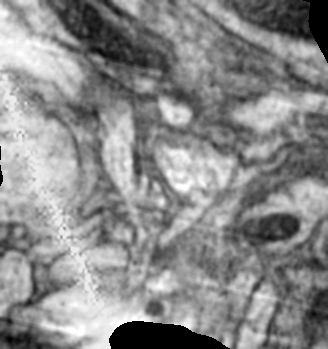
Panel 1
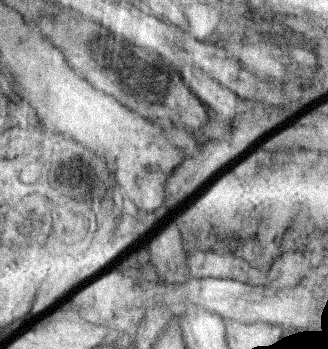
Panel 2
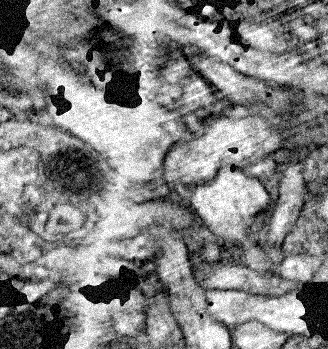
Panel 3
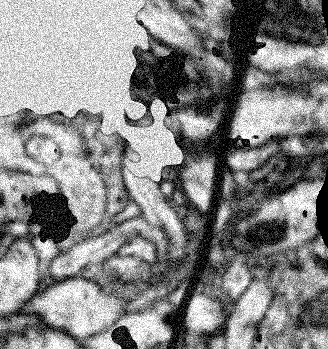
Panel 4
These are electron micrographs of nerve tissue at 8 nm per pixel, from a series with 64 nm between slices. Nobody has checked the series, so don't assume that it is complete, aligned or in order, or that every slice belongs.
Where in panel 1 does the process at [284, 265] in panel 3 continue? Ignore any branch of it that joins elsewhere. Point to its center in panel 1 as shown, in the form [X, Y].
[251, 337]

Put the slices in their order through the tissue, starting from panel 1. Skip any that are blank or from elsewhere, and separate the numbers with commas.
1, 4, 2, 3

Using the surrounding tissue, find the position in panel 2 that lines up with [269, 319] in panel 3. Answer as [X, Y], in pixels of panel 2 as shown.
[266, 310]

